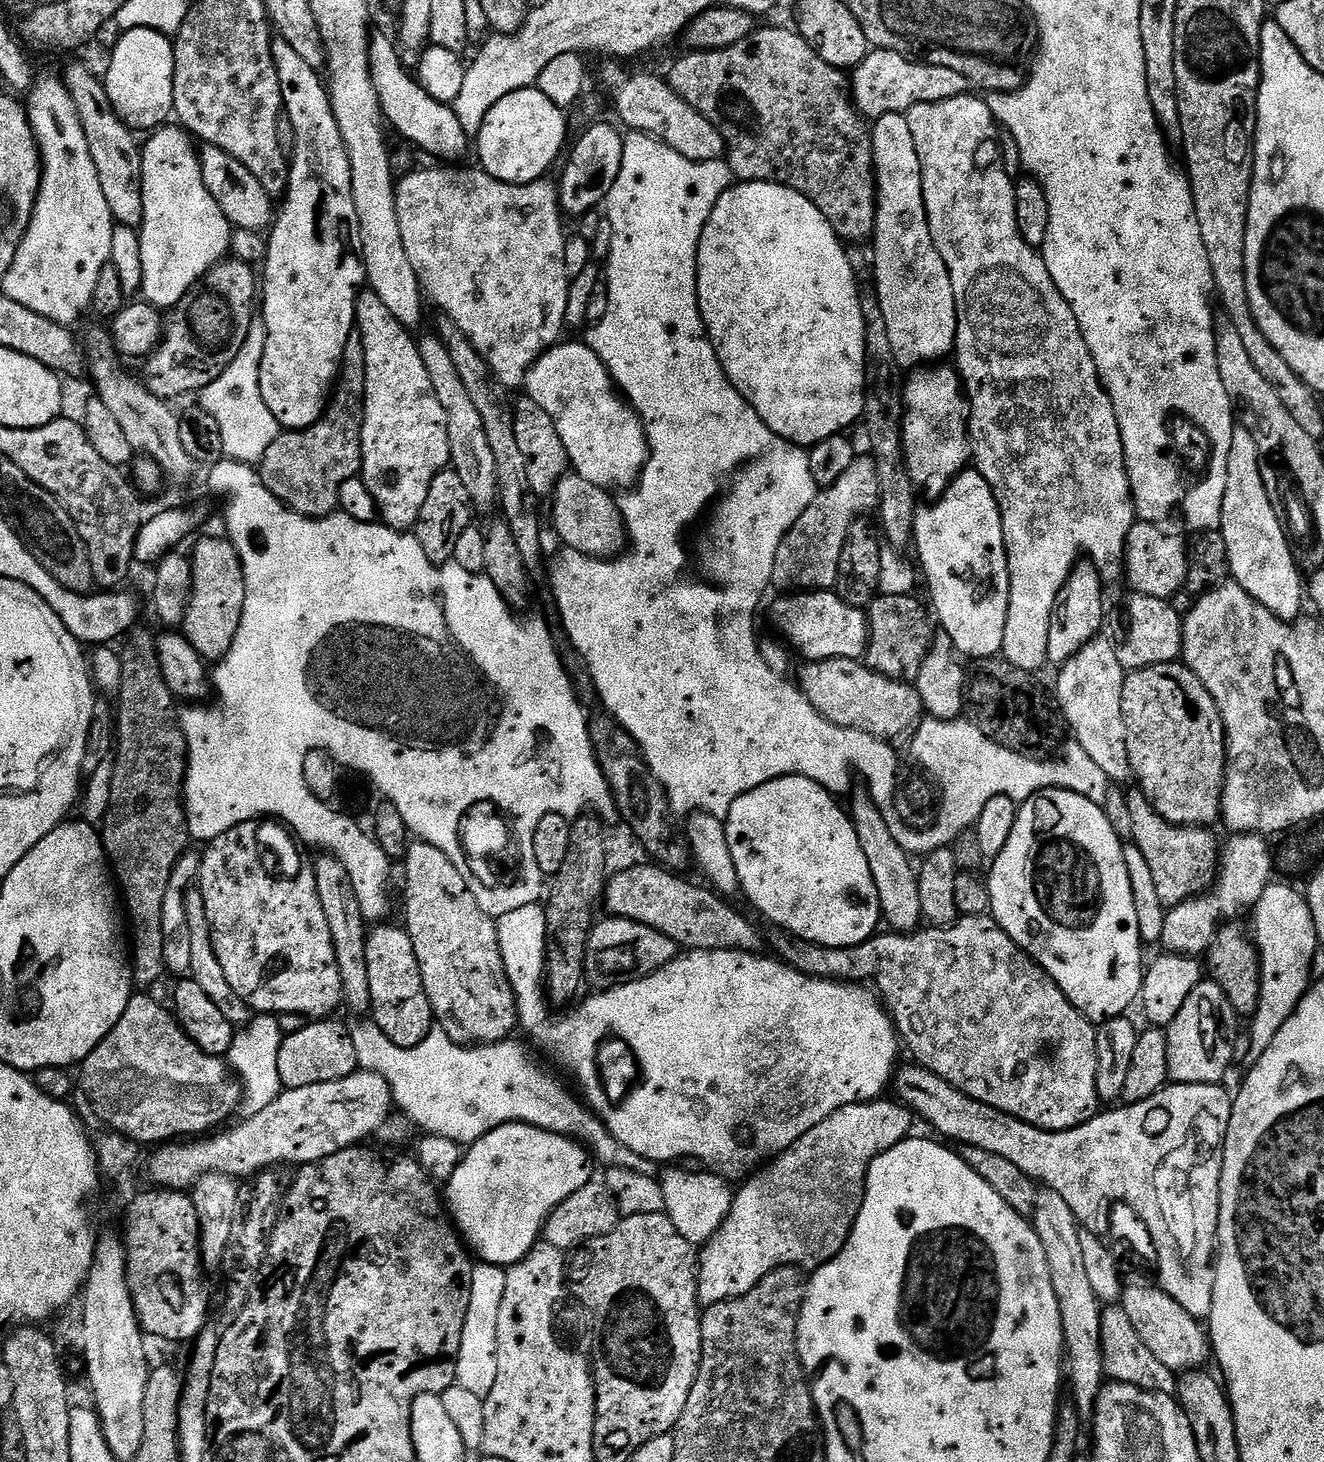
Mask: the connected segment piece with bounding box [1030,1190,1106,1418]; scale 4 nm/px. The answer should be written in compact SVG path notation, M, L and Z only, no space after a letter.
M1041 1190L1038 1194L1036 1212L1030 1218L1046 1250L1046 1262L1050 1266L1050 1278L1054 1282L1054 1292L1058 1298L1064 1350L1066 1353L1066 1376L1072 1379L1072 1394L1076 1411L1088 1418L1095 1413L1096 1400L1104 1389L1104 1335L1102 1334L1102 1305L1098 1294L1094 1294L1090 1277L1086 1271L1082 1255L1082 1231L1074 1210L1066 1206L1062 1194L1051 1190Z

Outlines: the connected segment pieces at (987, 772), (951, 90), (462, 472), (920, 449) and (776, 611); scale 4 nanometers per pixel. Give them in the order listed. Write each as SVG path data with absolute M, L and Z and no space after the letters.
M968 718L921 719L915 729L914 738L918 742L920 760L924 760L928 768L934 769L948 788L952 817L950 823L936 828L936 833L932 836L904 836L904 828L895 832L902 838L904 847L913 853L927 854L937 848L949 847L957 834L978 824L986 804L999 795L1023 802L1037 796L1045 788L1064 788L1067 792L1077 792L1090 798L1090 802L1103 805L1104 799L1108 796L1108 788L1110 789L1108 776L1102 774L1102 770L1093 762L1090 754L1075 742L1069 743L1063 749L1062 755L1051 762L1031 760L998 746L993 740L986 738L986 734L982 734L982 730L978 730L978 726Z
M882 48L869 51L867 58L851 73L850 91L857 112L874 122L879 116L891 112L906 114L919 104L946 102L950 98L967 96L970 85L965 76L958 74L958 70L950 70L946 66L921 64L919 60Z
M431 335L426 337L425 340L419 341L420 353L422 354L422 362L426 362L426 374L430 374L430 382L434 382L438 402L442 402L442 406L446 410L450 450L452 451L450 464L464 480L472 504L477 509L488 508L491 504L497 503L500 490L498 474L494 466L494 453L490 450L490 438L486 436L486 426L482 422L482 414L478 414L466 386L462 386L458 366L454 366L454 361L450 358L450 350L446 350L446 346L440 341L439 335Z
M924 366L913 371L902 388L902 459L913 485L928 498L943 496L945 489L972 460L968 429L970 405L955 367Z
M825 590L781 596L784 597L772 604L772 620L781 632L779 635L793 649L796 647L805 656L805 661L860 660L867 653L870 637L867 615L861 609L850 606L843 595Z

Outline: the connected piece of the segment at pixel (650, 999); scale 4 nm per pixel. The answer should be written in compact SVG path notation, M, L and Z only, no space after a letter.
M529 902L526 906L521 908L509 907L506 914L502 914L496 920L496 933L498 934L498 944L502 950L503 962L507 968L508 980L511 982L512 989L516 994L516 1009L518 1011L518 1024L524 1032L529 1041L533 1045L537 1044L542 1051L548 1056L553 1056L556 1060L561 1060L566 1067L572 1068L572 1072L576 1075L576 1080L580 1083L580 1088L584 1091L583 1099L586 1101L596 1115L600 1116L602 1122L609 1128L610 1134L614 1136L622 1144L622 1146L629 1147L634 1150L636 1154L640 1154L643 1158L656 1160L659 1162L666 1162L666 1160L676 1160L672 1162L684 1162L689 1156L692 1160L701 1160L705 1164L705 1169L711 1170L715 1175L729 1181L740 1182L745 1178L753 1175L761 1166L773 1161L776 1157L786 1151L790 1146L794 1146L794 1142L798 1142L807 1132L814 1130L814 1126L818 1126L818 1122L822 1122L830 1114L834 1114L834 1110L838 1110L842 1106L850 1106L851 1104L867 1104L870 1100L879 1100L885 1095L884 1092L889 1091L890 1085L894 1080L894 1073L897 1071L898 1063L896 1064L896 1055L902 1052L902 1041L896 1031L895 1024L892 1023L892 1017L888 1015L888 1009L884 1007L879 995L871 987L861 986L851 982L841 982L839 980L820 980L816 976L807 976L802 974L797 968L791 968L789 964L785 964L779 958L773 958L771 955L757 954L755 952L739 952L738 950L710 950L709 952L693 952L691 950L685 951L683 954L677 955L676 959L669 962L665 968L658 970L652 976L647 976L641 980L629 980L621 982L615 986L609 987L608 992L600 992L589 995L579 1006L573 1007L565 1016L551 1016L548 1013L548 1004L550 1005L549 997L546 995L546 965L548 962L548 923L546 922L546 914L541 905L536 905L536 902Z

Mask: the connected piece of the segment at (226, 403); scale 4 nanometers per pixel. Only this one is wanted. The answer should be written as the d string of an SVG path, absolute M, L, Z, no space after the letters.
M253 330L246 338L238 358L234 358L228 369L198 396L202 406L200 408L210 418L214 418L221 428L225 457L233 456L244 464L255 465L263 460L266 450L278 439L282 431L274 414L270 414L270 406L266 406L260 389L260 367L263 357L264 333Z

